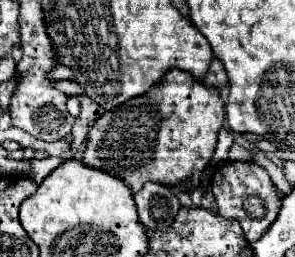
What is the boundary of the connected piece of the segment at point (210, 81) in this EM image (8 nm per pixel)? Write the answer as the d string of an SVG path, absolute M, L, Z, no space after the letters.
M213 61L209 67L209 73L203 81L207 87L215 87L215 89L223 89L227 85L227 73L223 69L223 65L219 61Z

